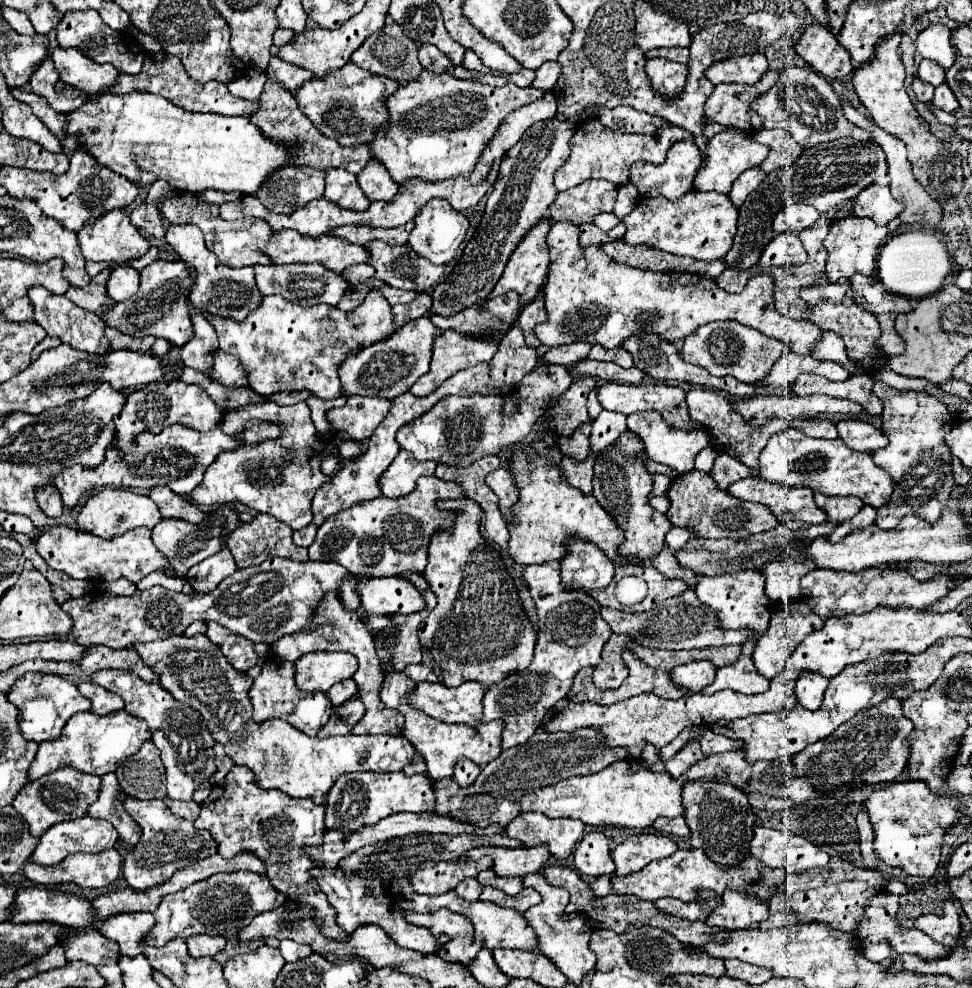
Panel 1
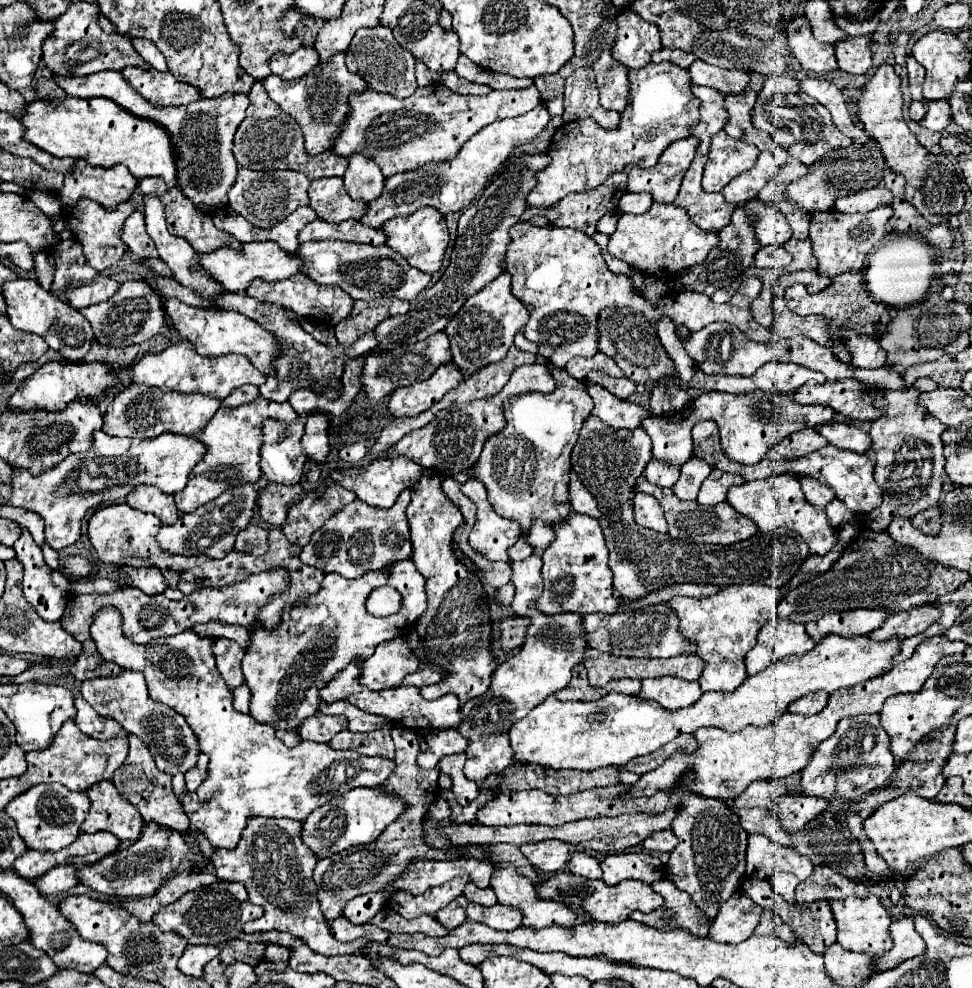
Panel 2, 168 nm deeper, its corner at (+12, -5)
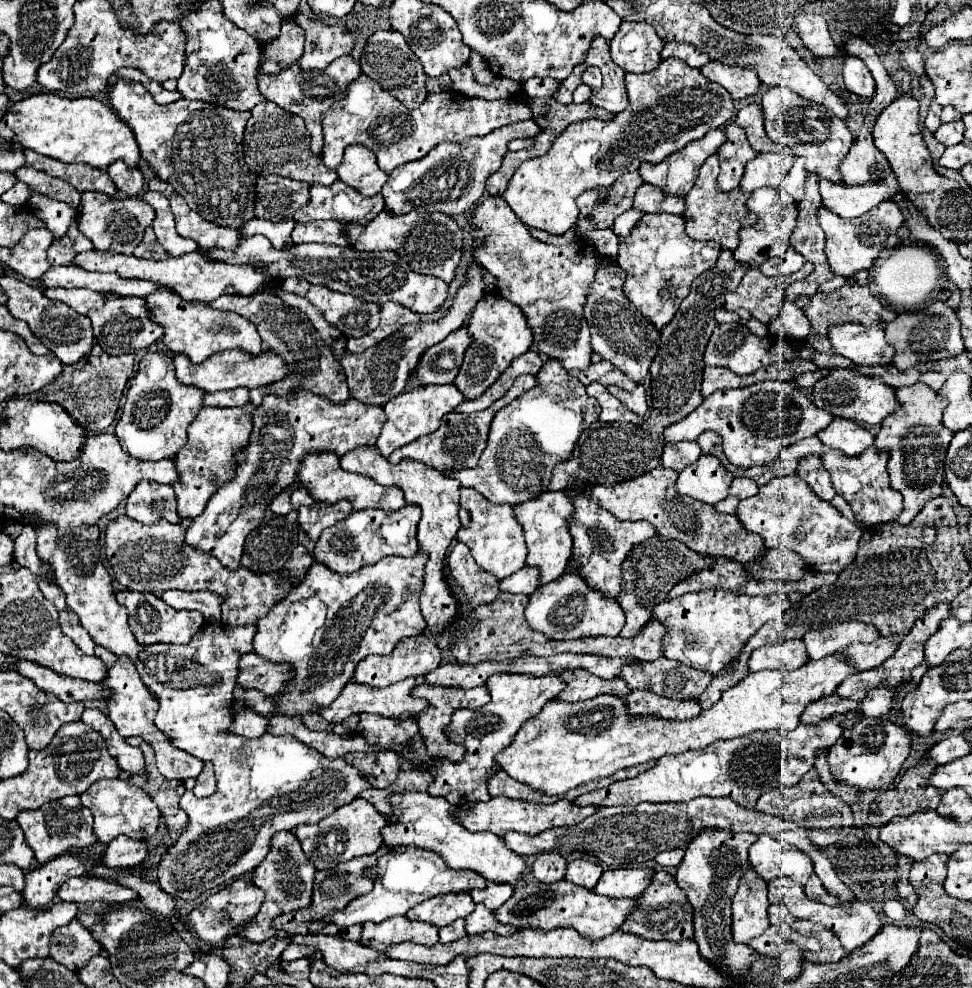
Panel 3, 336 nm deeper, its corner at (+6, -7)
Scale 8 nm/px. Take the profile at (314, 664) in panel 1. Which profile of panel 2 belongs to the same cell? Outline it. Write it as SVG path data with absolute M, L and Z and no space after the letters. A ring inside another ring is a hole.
M352 663L348 667L344 667L344 671L340 671L340 675L336 675L336 679L332 679L332 683L328 683L326 687L320 689L320 697L326 703L346 699L366 713L388 717L390 721L400 723L400 727L408 727L408 729L418 729L418 727L444 729L444 727L458 727L462 723L460 701L456 699L456 695L448 693L436 701L426 701L416 687L404 687L404 685L394 687L394 689L384 689L384 691L370 691L368 687L364 687L356 681L356 667Z

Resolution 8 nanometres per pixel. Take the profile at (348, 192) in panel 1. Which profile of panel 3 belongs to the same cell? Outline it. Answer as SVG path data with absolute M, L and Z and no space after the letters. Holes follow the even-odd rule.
M334 181L334 185L312 185L308 205L298 209L292 219L296 223L334 219L340 223L356 221L368 225L382 209L384 197L380 193L366 197L342 181Z

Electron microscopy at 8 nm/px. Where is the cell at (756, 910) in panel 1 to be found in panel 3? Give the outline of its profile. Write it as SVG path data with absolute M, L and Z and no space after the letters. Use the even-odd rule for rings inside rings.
M752 867L740 877L738 891L732 897L732 935L736 943L750 943L762 935L768 921L768 885Z

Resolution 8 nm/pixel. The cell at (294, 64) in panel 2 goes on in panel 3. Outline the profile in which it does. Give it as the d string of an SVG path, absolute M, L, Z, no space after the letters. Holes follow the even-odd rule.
M304 13L296 15L296 23L306 33L304 55L300 59L300 67L308 69L324 69L340 55L350 55L354 49L354 35L348 27L342 25L324 25L322 21L314 21Z

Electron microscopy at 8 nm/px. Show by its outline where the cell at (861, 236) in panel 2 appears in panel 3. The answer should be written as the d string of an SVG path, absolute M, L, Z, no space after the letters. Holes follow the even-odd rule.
M882 201L882 205L876 205L872 211L858 219L842 219L828 211L826 207L820 207L818 221L826 233L826 257L836 275L850 277L860 269L870 269L872 263L880 257L884 249L896 247L896 231L902 227L902 213L894 201ZM890 243L890 245L886 245Z

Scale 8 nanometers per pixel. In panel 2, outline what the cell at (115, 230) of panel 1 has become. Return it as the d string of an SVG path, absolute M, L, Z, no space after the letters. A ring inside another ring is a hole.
M80 199L80 203L76 205L76 209L72 209L72 215L70 215L70 231L74 233L74 237L82 243L82 249L84 249L84 257L86 257L86 263L96 269L96 271L104 271L106 267L114 265L116 261L122 259L122 255L126 253L126 245L122 243L120 235L122 235L122 223L124 219L134 211L134 203L132 201L126 201L126 203L120 203L118 209L114 211L106 211L104 207L100 207L98 203L90 201L90 199Z

